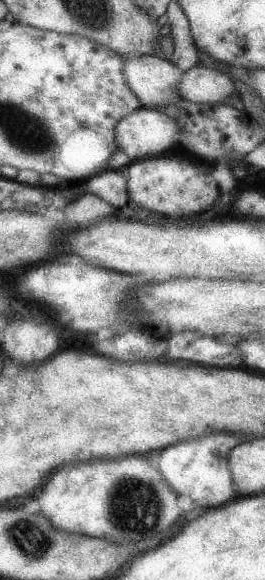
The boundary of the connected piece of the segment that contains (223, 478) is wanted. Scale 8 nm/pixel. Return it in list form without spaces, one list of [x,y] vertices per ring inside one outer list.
[[[212,432],[208,436],[200,436],[164,448],[159,452],[160,458],[156,466],[164,481],[177,496],[188,496],[193,502],[200,502],[205,509],[220,507],[236,496],[228,469],[228,456],[234,446],[245,440],[245,436],[220,436],[220,432]]]

